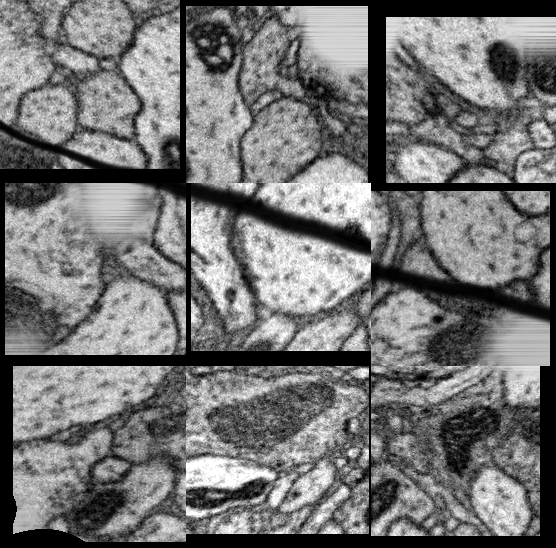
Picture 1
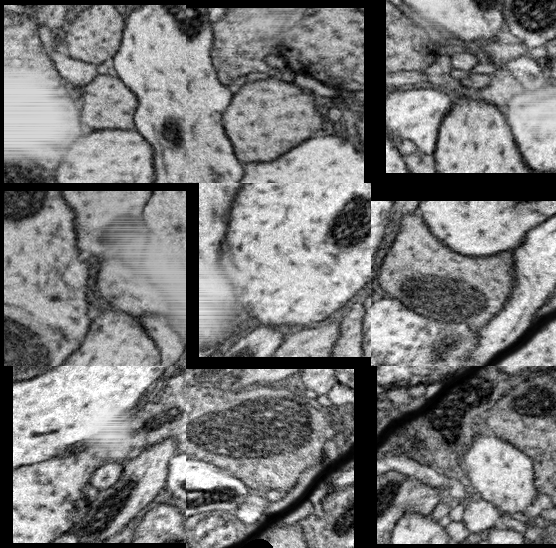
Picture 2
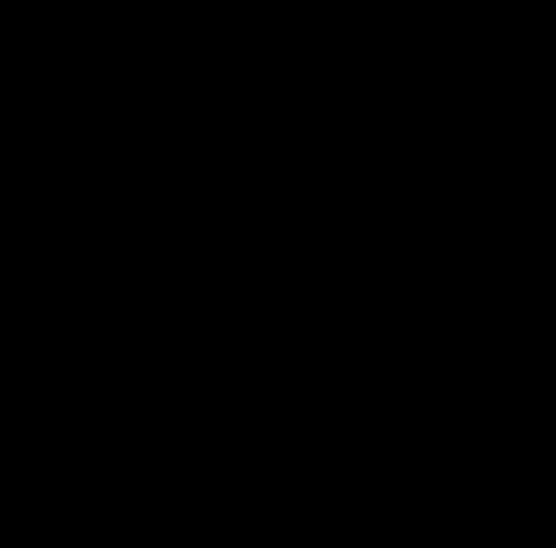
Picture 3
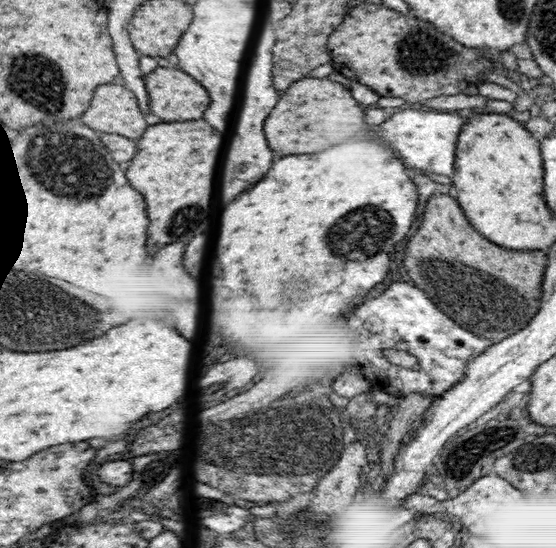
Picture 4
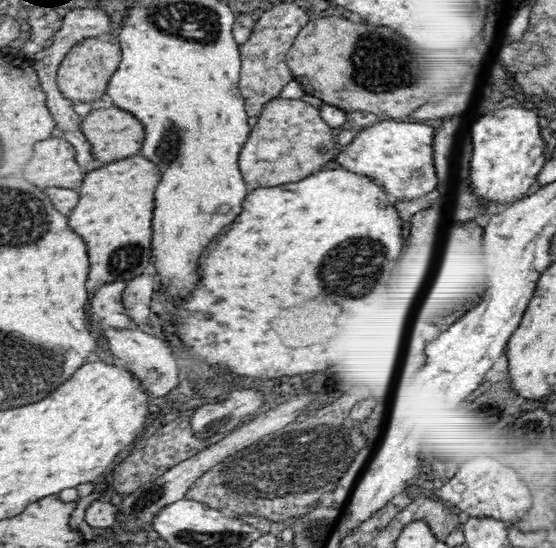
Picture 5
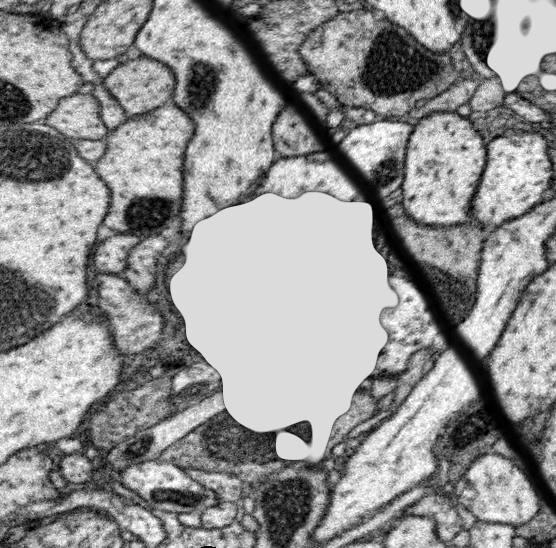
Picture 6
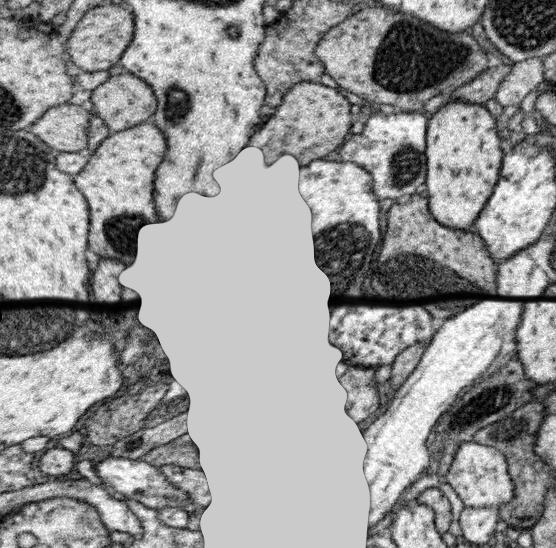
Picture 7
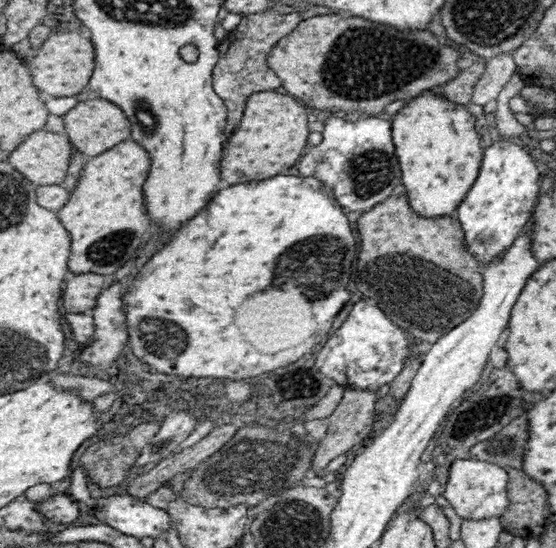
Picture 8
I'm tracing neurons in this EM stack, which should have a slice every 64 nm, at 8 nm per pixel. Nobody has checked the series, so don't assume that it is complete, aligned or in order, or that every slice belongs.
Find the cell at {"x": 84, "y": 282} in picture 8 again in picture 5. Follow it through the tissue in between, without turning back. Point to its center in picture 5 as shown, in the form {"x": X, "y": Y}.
{"x": 107, "y": 307}

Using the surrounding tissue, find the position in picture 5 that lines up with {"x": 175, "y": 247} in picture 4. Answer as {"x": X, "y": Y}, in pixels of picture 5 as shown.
{"x": 116, "y": 288}

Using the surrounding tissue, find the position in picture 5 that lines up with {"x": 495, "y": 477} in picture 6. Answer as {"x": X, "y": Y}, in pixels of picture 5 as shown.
{"x": 479, "y": 472}

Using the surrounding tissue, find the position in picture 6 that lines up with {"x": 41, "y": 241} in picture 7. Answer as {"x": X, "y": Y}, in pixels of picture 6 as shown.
{"x": 51, "y": 215}

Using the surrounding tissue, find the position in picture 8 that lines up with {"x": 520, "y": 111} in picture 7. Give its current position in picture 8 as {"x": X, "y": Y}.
{"x": 496, "y": 108}

